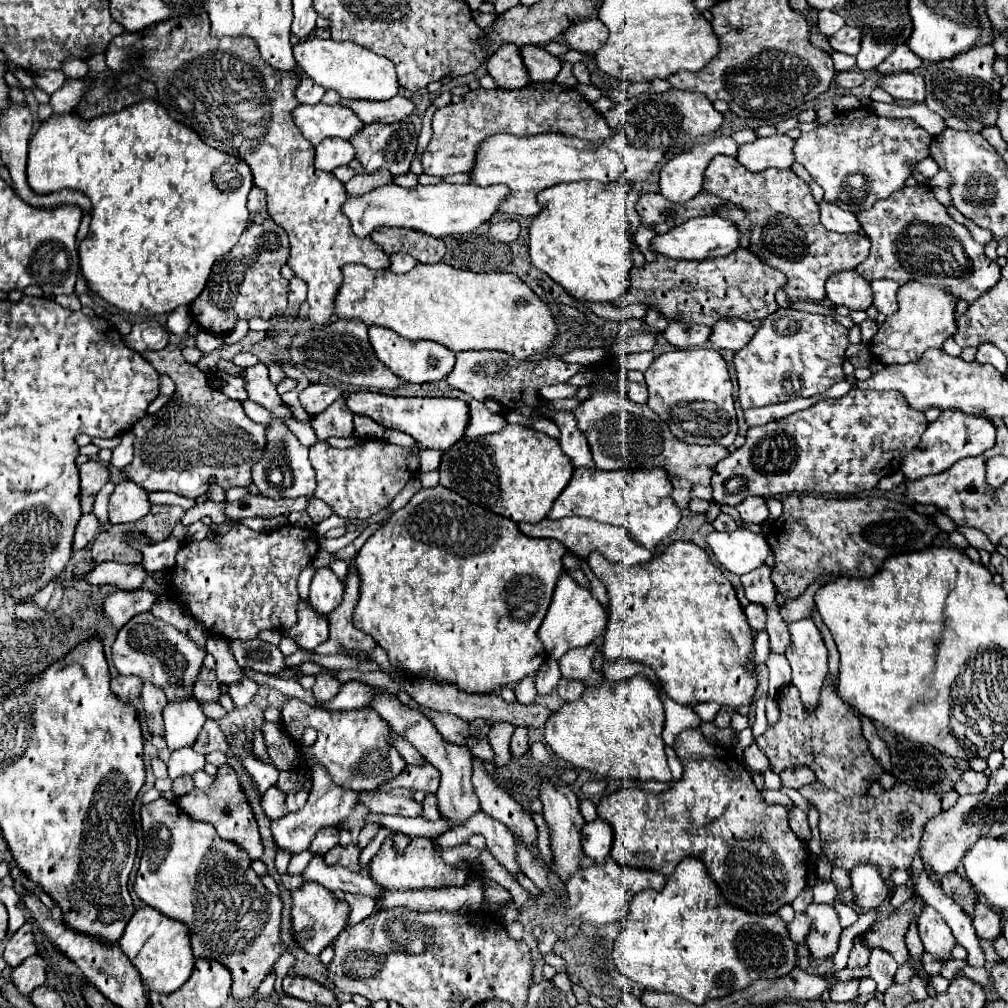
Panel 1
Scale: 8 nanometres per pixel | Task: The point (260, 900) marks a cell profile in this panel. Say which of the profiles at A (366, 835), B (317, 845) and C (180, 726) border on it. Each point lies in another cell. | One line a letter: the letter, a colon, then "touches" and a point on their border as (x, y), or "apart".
A: apart
B: apart
C: apart

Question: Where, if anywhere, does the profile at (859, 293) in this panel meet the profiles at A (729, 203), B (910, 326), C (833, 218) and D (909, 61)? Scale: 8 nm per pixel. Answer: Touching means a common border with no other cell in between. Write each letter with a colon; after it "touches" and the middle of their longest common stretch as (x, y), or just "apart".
A: touches (833, 275)
B: apart
C: apart
D: apart

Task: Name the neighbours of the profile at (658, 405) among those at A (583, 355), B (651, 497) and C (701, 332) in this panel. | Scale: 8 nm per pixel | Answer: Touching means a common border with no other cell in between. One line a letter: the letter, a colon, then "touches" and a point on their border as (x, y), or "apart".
A: apart
B: apart
C: touches (694, 346)

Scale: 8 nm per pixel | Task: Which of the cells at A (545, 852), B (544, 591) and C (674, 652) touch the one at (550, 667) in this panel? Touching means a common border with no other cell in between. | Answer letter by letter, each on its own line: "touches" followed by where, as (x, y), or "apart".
A: apart
B: touches (540, 666)
C: apart

